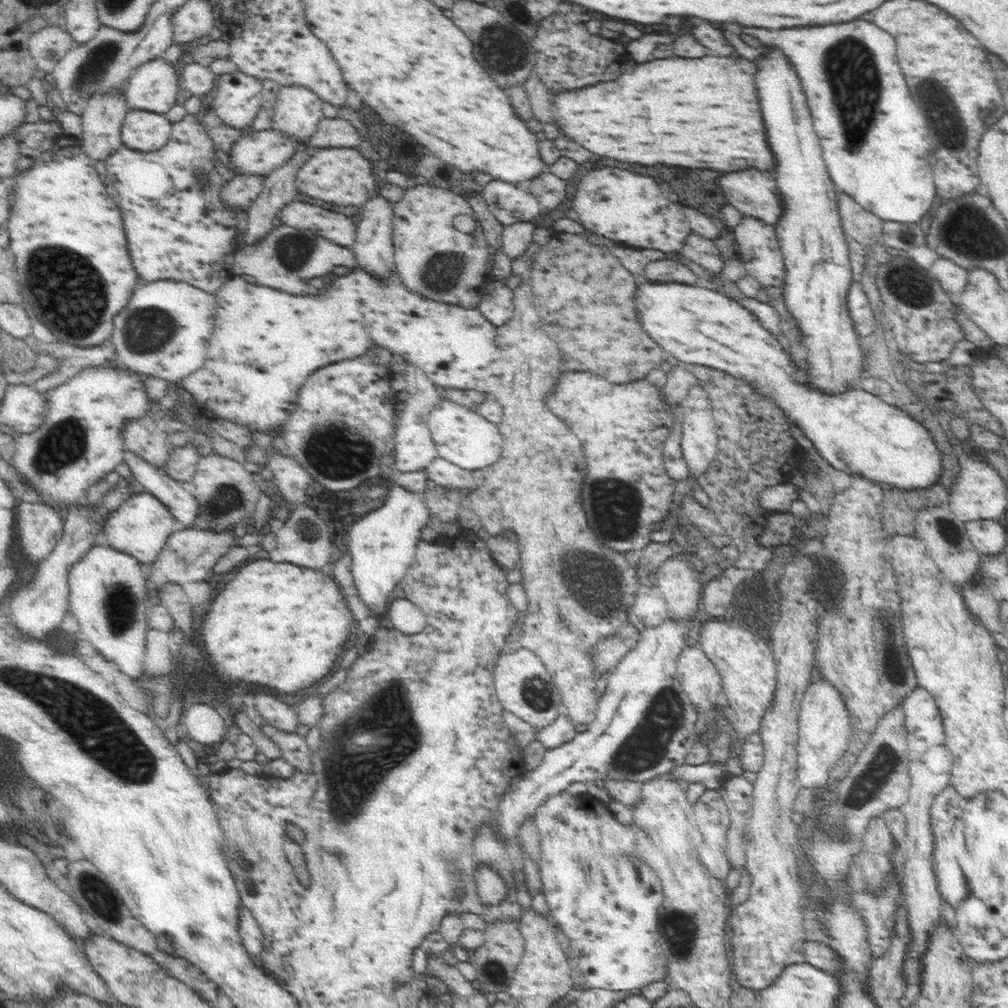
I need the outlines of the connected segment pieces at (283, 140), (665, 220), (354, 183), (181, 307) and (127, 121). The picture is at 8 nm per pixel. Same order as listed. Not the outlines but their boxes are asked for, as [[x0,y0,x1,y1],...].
[[229,128,301,177],[572,168,692,254],[298,148,376,206],[111,280,215,383],[123,109,172,152]]

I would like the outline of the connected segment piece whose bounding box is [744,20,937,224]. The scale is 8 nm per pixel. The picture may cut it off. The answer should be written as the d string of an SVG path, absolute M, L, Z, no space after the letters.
M866 20L790 30L744 28L744 32L760 38L764 44L780 46L790 59L790 66L796 68L808 96L808 106L822 142L828 172L842 192L850 194L862 208L883 221L918 223L928 210L934 209L937 196L932 168L928 164L930 130L910 96L896 60L896 42L888 32Z

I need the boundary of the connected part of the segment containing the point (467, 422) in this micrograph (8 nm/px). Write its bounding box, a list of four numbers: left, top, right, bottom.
[427,398,502,471]

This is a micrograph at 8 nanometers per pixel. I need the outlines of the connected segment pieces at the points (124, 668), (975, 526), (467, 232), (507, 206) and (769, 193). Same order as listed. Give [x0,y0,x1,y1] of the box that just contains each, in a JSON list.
[[68,542,149,678],[965,519,1007,555],[393,183,488,300],[482,178,543,225],[720,168,784,225]]

